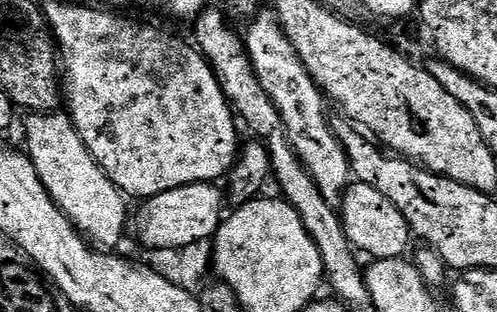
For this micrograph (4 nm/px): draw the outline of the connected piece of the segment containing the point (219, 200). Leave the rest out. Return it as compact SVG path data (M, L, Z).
M215 183L187 184L169 192L160 192L143 201L140 213L135 213L136 232L148 248L155 250L188 247L191 244L211 241L220 229L226 212L226 196Z

